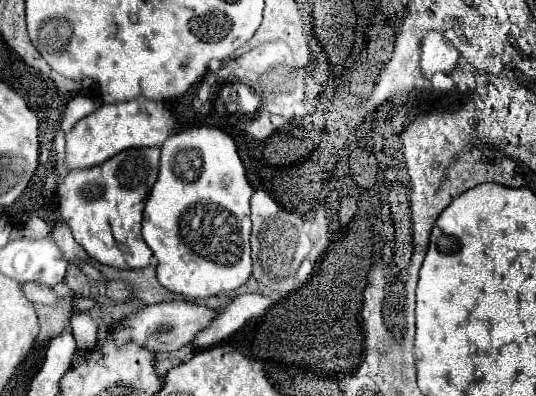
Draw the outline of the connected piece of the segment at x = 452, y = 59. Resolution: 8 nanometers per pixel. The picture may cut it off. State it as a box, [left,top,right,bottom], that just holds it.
[420,33,458,79]

